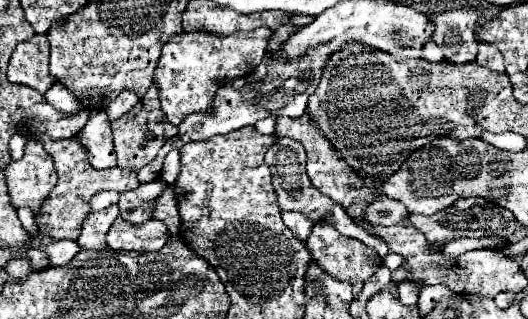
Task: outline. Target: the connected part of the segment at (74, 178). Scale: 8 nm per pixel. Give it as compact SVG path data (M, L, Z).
M77 135L71 139L57 139L57 141L49 139L47 143L43 141L43 147L55 161L59 181L53 187L53 191L49 193L49 199L45 201L41 217L35 217L35 223L43 235L49 235L53 239L73 239L73 241L77 239L77 233L81 233L81 223L83 223L85 215L89 215L91 195L105 191L105 189L129 191L129 189L135 189L139 185L137 171L123 169L119 165L109 167L109 169L95 169L89 163L87 149L81 145Z

